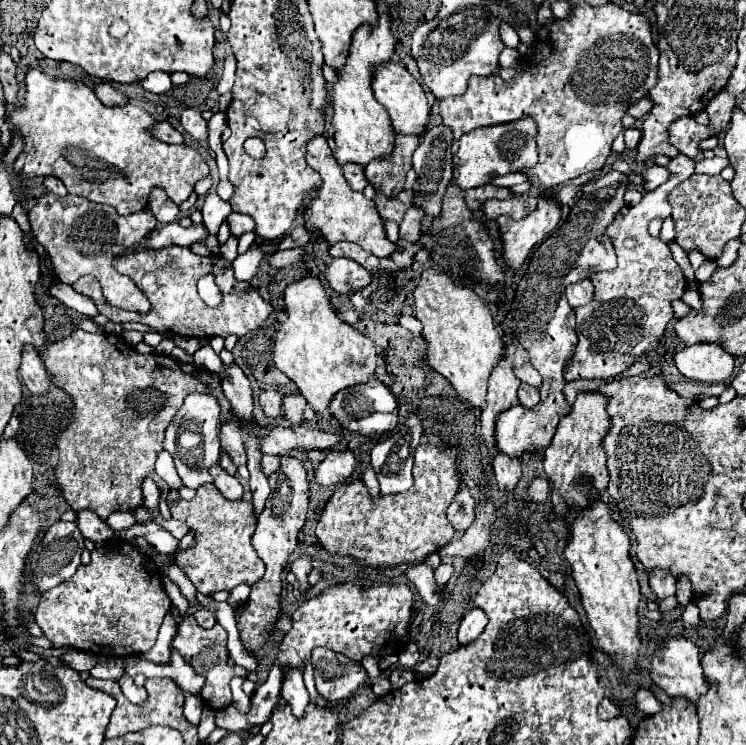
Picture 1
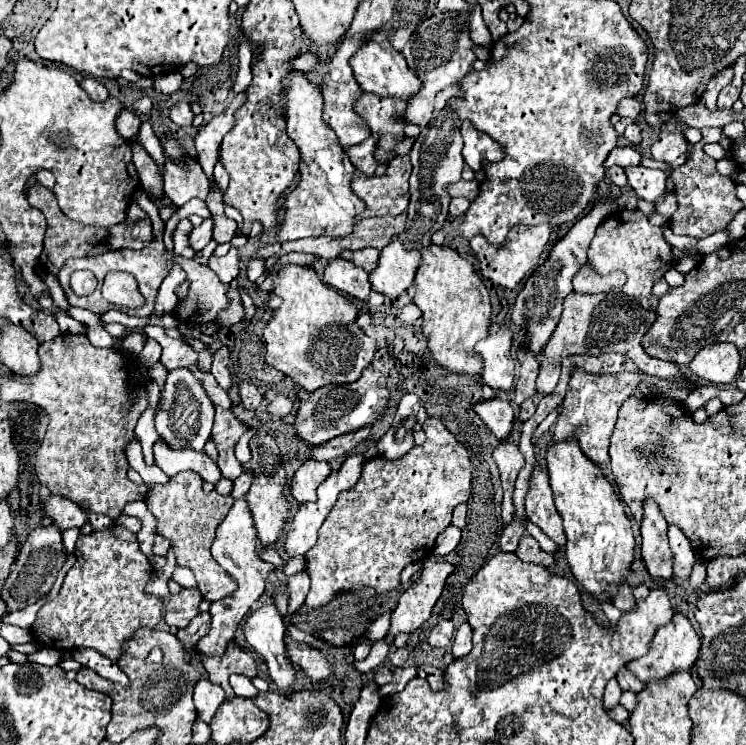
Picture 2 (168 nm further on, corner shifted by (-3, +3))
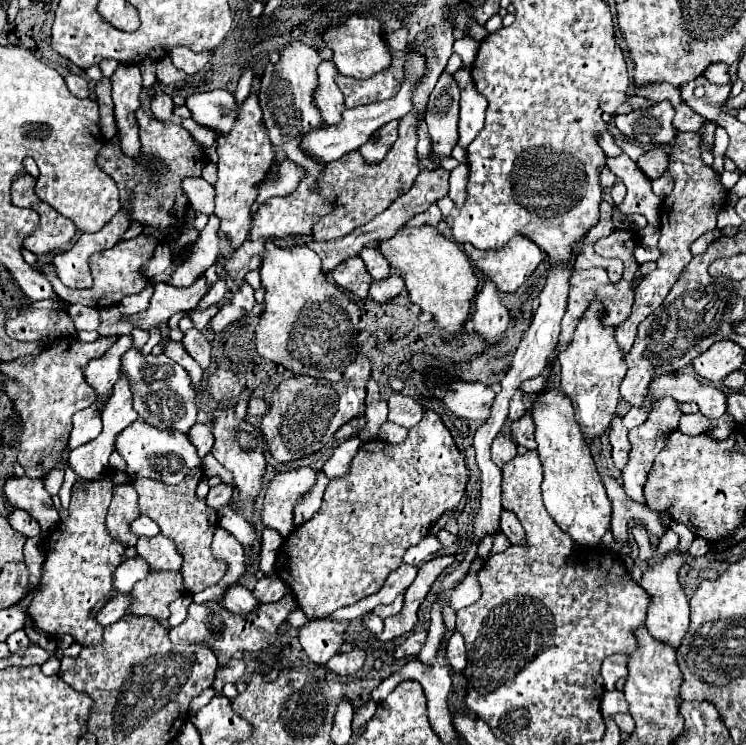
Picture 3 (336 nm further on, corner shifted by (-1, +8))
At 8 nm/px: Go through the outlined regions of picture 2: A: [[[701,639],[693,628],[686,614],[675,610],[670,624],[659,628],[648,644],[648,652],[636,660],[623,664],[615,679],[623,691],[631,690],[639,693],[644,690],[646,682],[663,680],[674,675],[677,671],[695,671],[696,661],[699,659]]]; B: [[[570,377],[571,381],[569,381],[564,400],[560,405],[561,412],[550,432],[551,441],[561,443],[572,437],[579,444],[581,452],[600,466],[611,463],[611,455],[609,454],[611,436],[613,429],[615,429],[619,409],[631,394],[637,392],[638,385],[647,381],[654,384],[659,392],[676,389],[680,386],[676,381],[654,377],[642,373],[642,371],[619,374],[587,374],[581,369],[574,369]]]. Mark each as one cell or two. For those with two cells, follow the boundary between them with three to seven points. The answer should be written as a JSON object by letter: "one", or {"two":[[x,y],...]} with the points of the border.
{"A":{"two":[[629,663],[628,667],[645,683]]},"B":"one"}

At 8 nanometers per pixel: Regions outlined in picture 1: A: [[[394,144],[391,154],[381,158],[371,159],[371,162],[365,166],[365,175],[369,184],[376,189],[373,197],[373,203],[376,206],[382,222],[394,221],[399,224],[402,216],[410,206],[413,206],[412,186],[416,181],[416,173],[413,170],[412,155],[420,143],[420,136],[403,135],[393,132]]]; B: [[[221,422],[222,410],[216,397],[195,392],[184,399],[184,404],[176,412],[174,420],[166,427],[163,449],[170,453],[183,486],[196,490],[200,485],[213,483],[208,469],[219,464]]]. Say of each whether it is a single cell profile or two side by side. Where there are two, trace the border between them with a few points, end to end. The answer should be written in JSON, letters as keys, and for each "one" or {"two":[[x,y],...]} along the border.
{"A":{"two":[[412,168],[405,173],[402,189],[393,197],[388,197],[376,190]]},"B":"one"}

